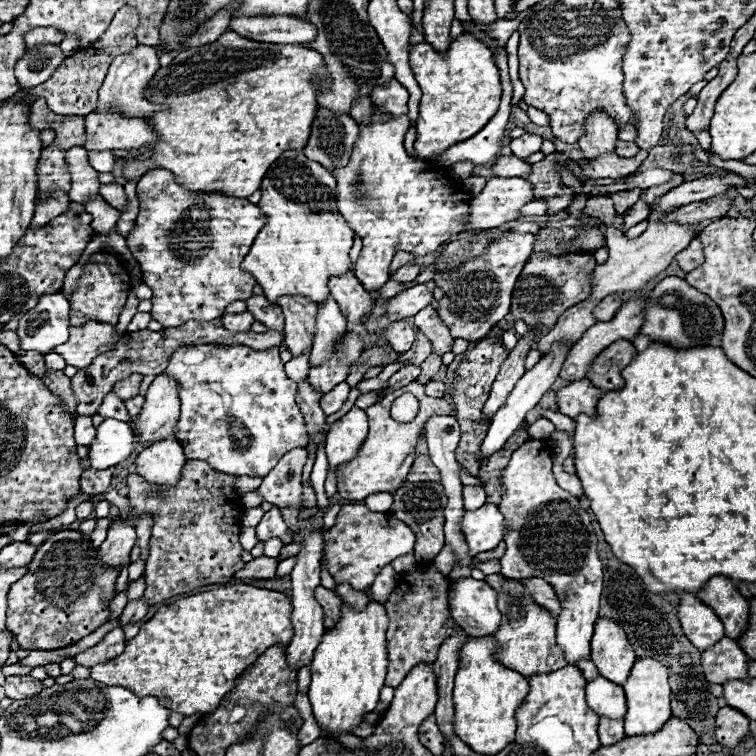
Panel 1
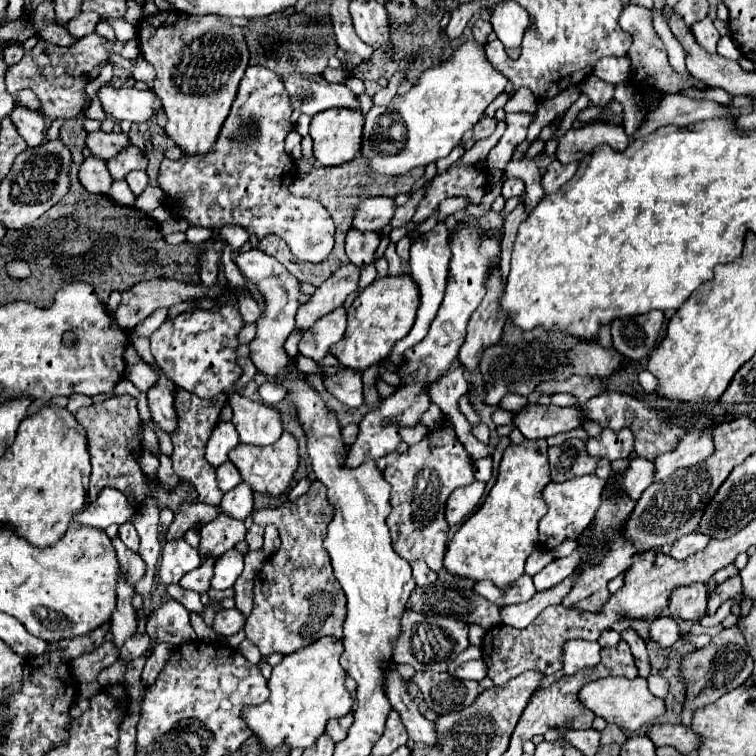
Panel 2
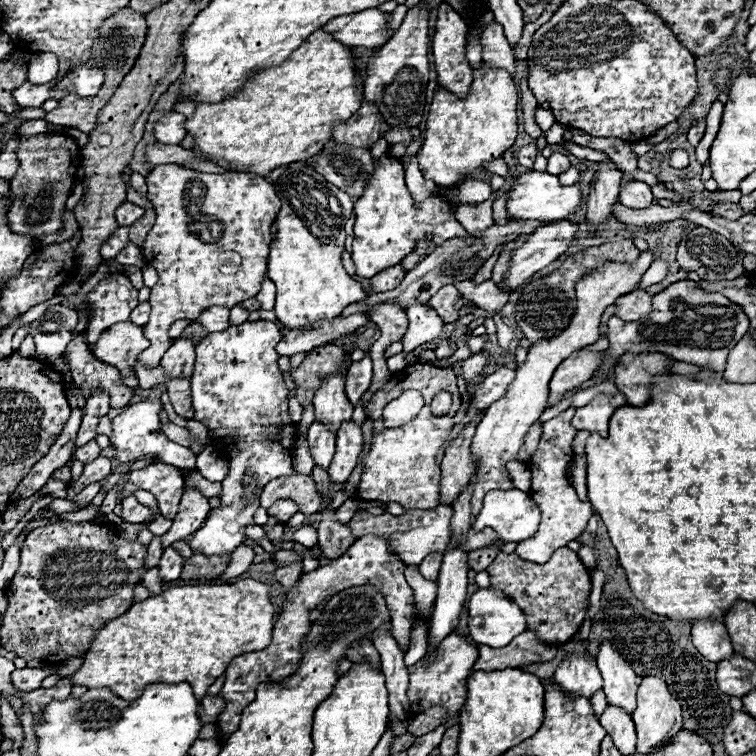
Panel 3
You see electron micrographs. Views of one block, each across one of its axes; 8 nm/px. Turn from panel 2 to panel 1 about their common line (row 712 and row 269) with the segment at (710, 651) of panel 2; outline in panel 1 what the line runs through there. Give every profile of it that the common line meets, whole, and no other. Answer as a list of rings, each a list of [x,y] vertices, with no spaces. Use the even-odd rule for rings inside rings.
[[[694,238],[688,248],[684,248],[680,254],[676,254],[674,260],[678,262],[678,266],[680,266],[684,272],[690,272],[690,270],[694,270],[696,266],[700,266],[700,264],[704,262],[704,252],[702,252],[700,238]]]

